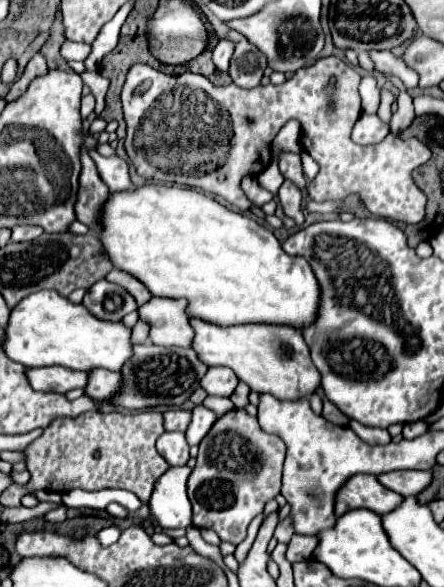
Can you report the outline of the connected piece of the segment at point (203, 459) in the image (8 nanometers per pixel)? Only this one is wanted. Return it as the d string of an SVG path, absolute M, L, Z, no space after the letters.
M229 409L213 423L211 431L199 443L197 465L189 475L189 501L193 505L193 525L199 529L213 529L221 541L239 545L247 537L249 523L263 513L263 507L269 499L279 495L281 489L281 469L285 461L285 443L281 437L265 433L257 417L249 415L245 409Z

